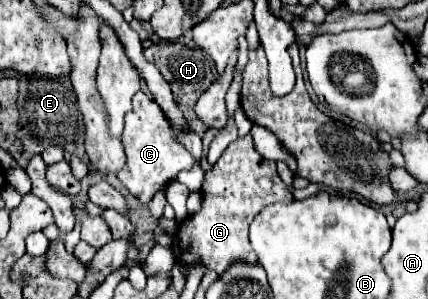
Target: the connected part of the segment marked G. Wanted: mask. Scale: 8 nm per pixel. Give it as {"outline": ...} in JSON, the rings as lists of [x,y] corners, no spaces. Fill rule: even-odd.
{"outline":[[[250,134],[234,140],[210,172],[200,190],[204,204],[202,210],[188,216],[172,242],[172,250],[178,262],[204,264],[204,268],[222,274],[234,260],[256,262],[254,250],[248,240],[248,228],[254,216],[272,202],[292,202],[290,190],[284,186],[276,172],[276,162],[260,158],[252,146]]]}

